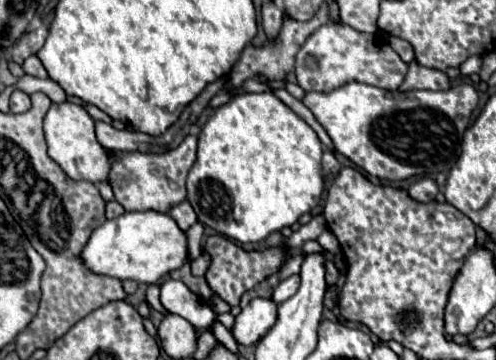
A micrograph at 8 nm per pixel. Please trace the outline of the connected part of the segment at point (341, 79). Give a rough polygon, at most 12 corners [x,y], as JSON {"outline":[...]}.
{"outline":[[325,24],[299,50],[305,92],[399,90],[407,64],[381,36]]}

